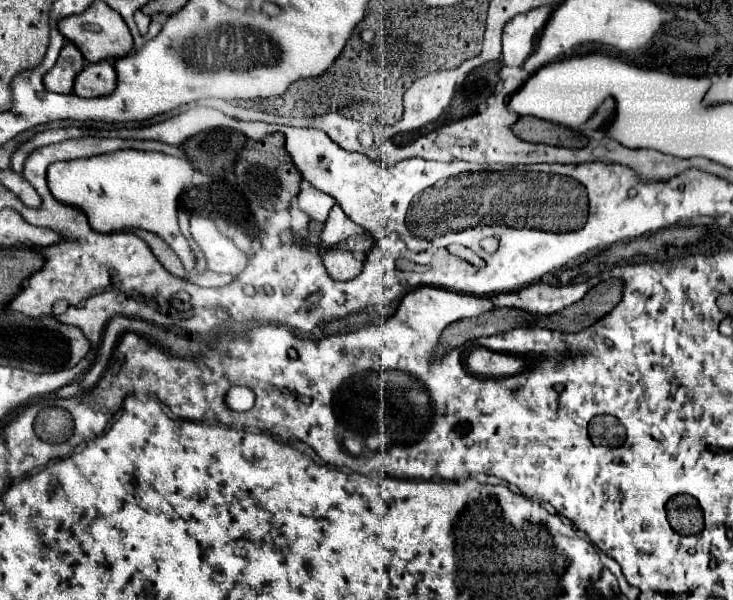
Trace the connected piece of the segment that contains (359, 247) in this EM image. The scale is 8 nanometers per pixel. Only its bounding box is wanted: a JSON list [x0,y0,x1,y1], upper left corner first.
[337,234,373,254]

